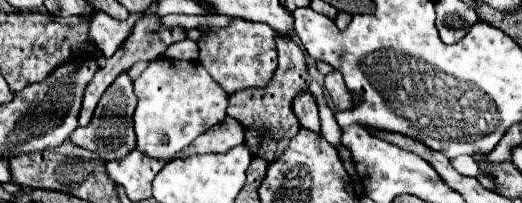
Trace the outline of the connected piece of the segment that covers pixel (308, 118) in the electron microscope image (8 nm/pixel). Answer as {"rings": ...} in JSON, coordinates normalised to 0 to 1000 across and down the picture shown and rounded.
{"rings":[[[579,458],[563,488],[563,557],[582,635],[594,635],[602,655],[613,655],[613,586],[609,586],[609,527],[594,458]]]}

